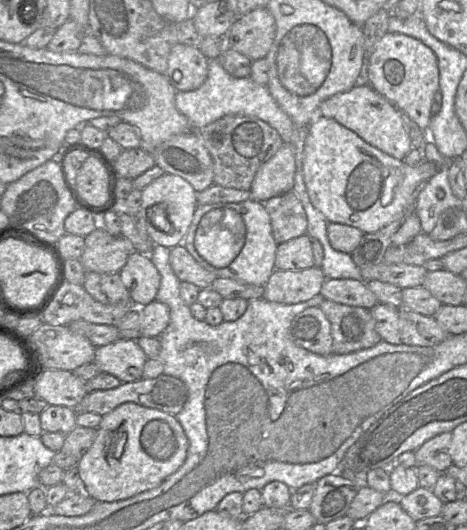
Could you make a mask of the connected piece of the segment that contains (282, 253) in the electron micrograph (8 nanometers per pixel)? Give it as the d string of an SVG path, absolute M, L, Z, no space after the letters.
M307 234L277 246L276 270L304 270L314 266L312 239Z

